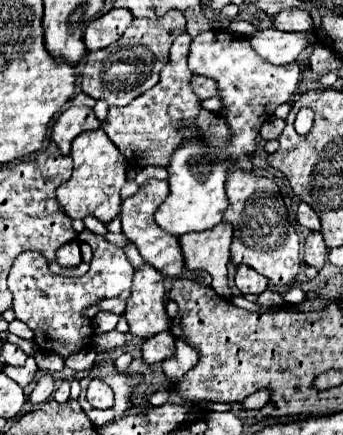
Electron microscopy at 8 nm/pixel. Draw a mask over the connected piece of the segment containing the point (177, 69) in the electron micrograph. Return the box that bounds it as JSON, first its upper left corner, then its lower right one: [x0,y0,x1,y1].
[102,33,228,169]

